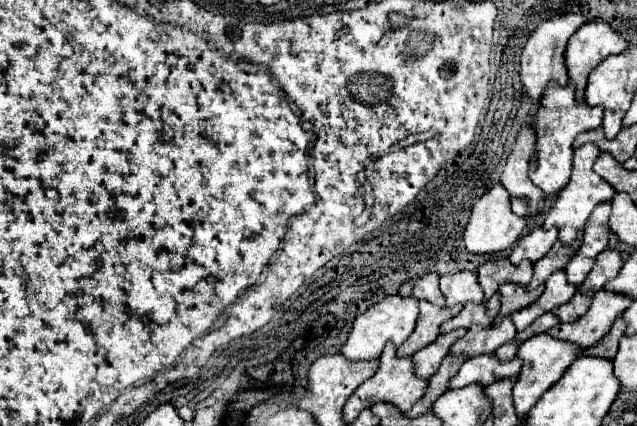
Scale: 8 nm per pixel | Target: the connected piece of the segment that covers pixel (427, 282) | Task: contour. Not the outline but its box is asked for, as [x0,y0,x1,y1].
[400,272,446,306]

